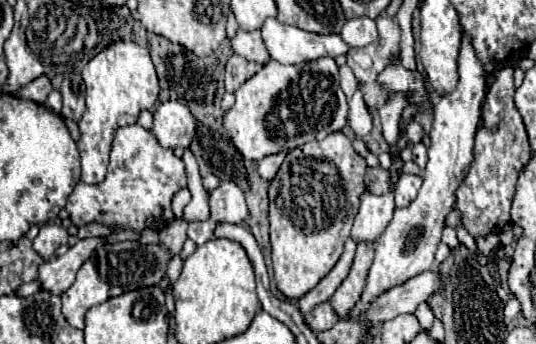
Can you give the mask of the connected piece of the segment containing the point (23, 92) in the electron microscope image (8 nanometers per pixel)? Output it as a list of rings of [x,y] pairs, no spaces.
[[[39,76],[37,80],[21,86],[21,88],[17,90],[17,96],[19,96],[19,98],[25,98],[25,100],[33,100],[33,102],[37,102],[37,104],[43,104],[43,102],[47,100],[47,96],[49,96],[51,90],[53,90],[53,88],[51,88],[49,78],[47,78],[47,76]]]

